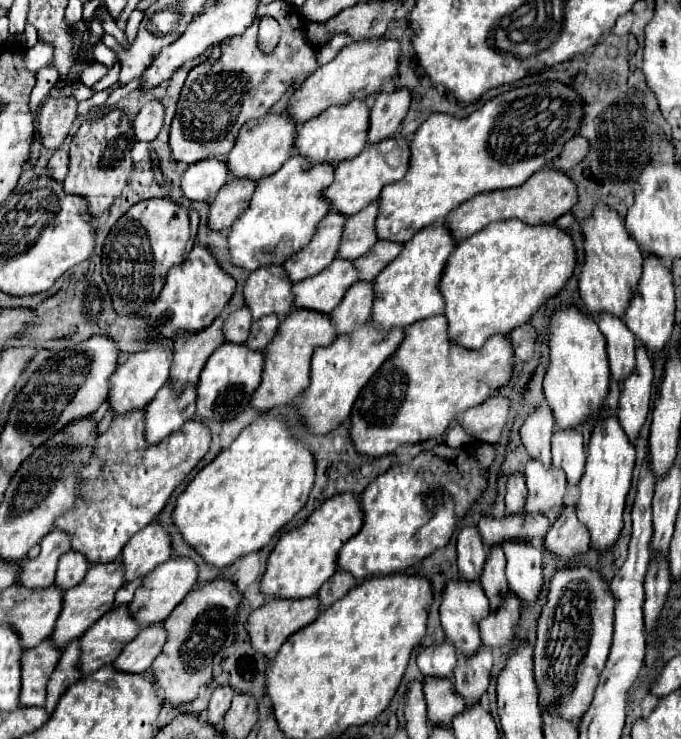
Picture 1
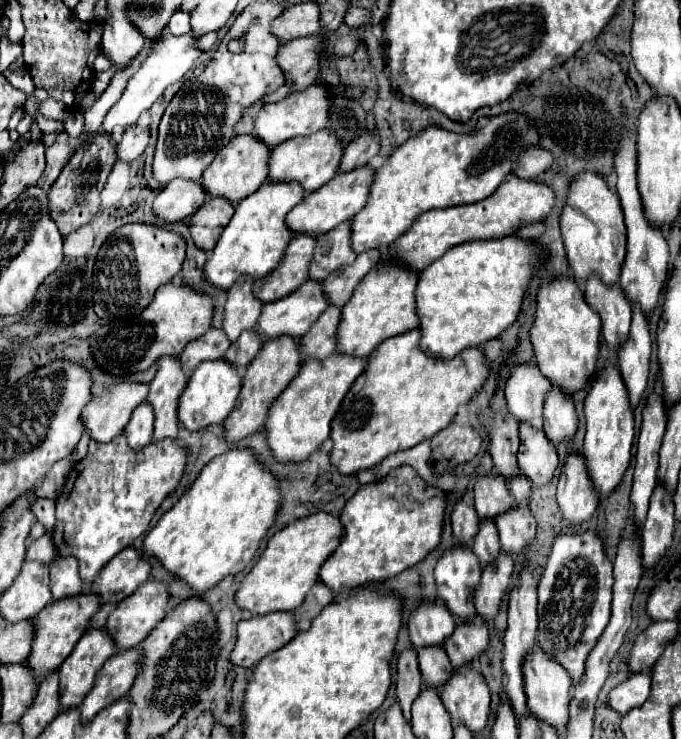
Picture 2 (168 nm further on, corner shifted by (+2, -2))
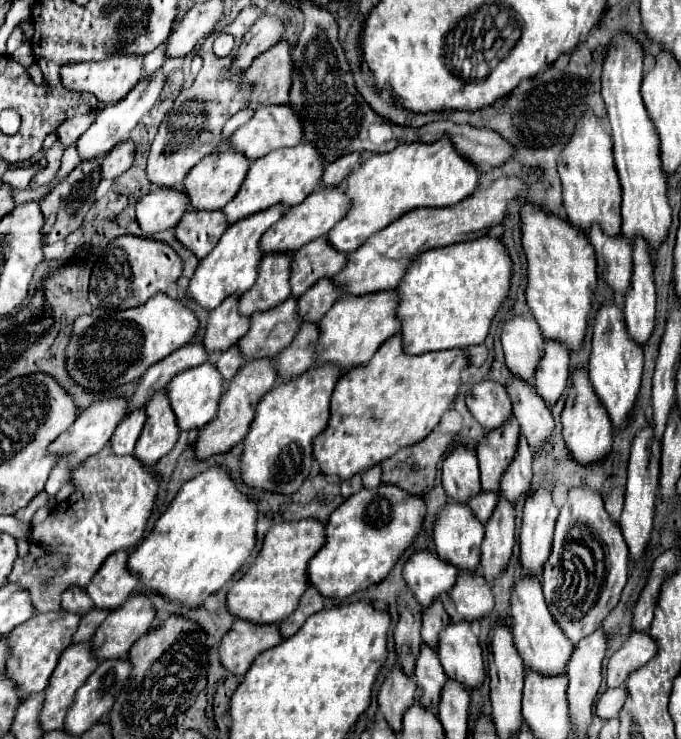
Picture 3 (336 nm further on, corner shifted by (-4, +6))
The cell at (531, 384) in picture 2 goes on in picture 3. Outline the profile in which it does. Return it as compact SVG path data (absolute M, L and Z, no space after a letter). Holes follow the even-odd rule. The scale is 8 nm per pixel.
M530 313L512 315L504 323L502 347L508 369L520 379L534 379L534 369L542 357L544 337Z

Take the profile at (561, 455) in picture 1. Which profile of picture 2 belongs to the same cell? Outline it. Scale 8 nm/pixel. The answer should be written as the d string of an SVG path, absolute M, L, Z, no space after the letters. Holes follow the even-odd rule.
M552 387L544 403L544 433L558 447L562 441L572 441L578 431L578 415L572 397L564 397L560 389Z

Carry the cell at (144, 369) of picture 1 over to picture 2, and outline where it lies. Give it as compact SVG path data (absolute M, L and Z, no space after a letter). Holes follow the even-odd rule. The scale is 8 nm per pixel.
M122 381L106 387L84 407L84 425L94 441L112 441L128 425L132 411L146 401L148 383Z

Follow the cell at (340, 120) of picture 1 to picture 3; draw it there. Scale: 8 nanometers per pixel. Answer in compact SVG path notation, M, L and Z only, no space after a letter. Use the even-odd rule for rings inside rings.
M302 141L296 147L290 149L276 149L274 153L268 153L266 157L262 157L262 161L254 161L250 163L248 175L242 181L236 197L222 209L222 213L226 215L228 225L250 217L258 211L270 209L274 205L284 205L284 207L292 207L302 203L310 193L320 189L322 183L322 161L318 161L318 153L314 153L312 145L306 145L306 141Z

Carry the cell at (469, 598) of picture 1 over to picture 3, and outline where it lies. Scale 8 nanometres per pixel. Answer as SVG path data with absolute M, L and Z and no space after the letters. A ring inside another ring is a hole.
M448 501L434 521L434 543L440 559L456 565L460 571L476 571L480 563L480 545L484 539L484 525L474 517L468 505L458 501Z

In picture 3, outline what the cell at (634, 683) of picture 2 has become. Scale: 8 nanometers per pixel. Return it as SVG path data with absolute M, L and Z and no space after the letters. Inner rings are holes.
M606 689L600 699L596 701L596 715L600 719L612 719L618 717L618 711L622 709L622 703L626 701L626 689Z

